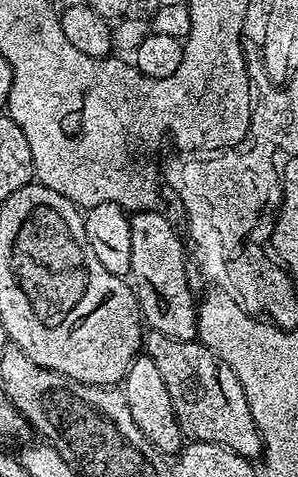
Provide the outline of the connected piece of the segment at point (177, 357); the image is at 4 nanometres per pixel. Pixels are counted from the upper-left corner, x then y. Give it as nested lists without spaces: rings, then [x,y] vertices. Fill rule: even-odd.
[[[150,330],[145,335],[144,350],[152,360],[156,360],[156,368],[160,368],[160,376],[164,376],[168,396],[172,396],[172,408],[187,439],[196,442],[219,442],[221,446],[232,448],[232,452],[251,460],[263,457],[262,434],[258,430],[256,420],[252,420],[252,408],[248,404],[248,396],[244,396],[244,388],[236,372],[232,372],[232,368],[223,358],[216,356],[216,352],[208,349],[203,342],[172,340],[172,336],[164,336],[155,330]]]

